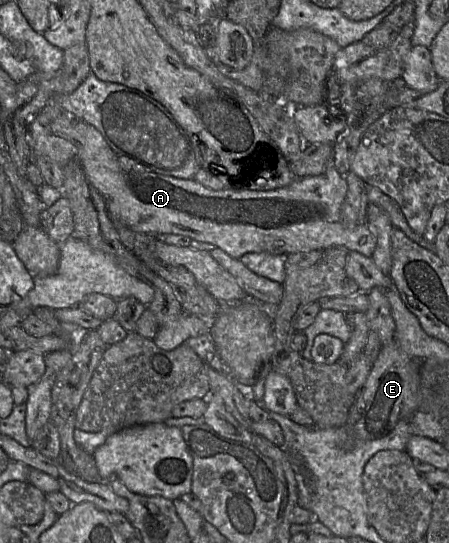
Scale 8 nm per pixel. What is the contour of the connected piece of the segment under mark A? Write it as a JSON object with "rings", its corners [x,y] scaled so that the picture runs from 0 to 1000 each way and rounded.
{"rings":[[[145,203],[107,230],[91,230],[85,225],[62,227],[60,260],[76,287],[107,289],[136,306],[171,291],[196,335],[234,366],[241,392],[258,422],[261,416],[276,416],[298,427],[339,433],[370,429],[412,433],[430,442],[474,449],[530,477],[559,464],[646,468],[751,453],[826,473],[837,455],[837,438],[817,411],[784,420],[773,420],[759,411],[759,383],[771,368],[773,335],[768,322],[755,320],[744,308],[742,295],[735,295],[715,322],[659,326],[641,343],[628,346],[477,350],[434,330],[396,328],[339,313],[307,317],[272,309],[263,284],[245,271],[227,245],[207,230]]]}

